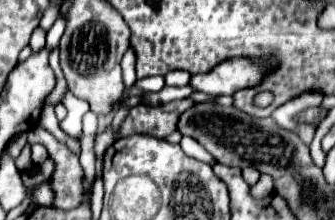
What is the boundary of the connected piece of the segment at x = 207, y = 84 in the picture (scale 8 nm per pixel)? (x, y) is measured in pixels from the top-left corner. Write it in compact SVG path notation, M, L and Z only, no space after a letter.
M231 59L223 65L217 65L213 73L193 75L189 87L205 95L233 95L237 89L255 85L261 79L263 65L253 59Z

